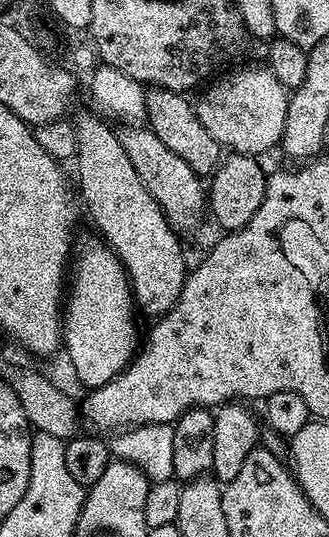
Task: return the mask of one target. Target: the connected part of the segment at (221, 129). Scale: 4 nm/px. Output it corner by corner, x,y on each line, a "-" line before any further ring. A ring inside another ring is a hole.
266,64
244,66
223,74
206,86
206,92
196,102
195,112
204,128
224,148
239,155
260,156
272,146
277,147
287,118
287,89
276,81
276,76

